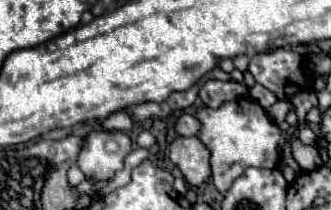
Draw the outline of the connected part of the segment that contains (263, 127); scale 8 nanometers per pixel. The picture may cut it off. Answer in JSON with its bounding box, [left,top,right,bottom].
[196,100,280,192]

